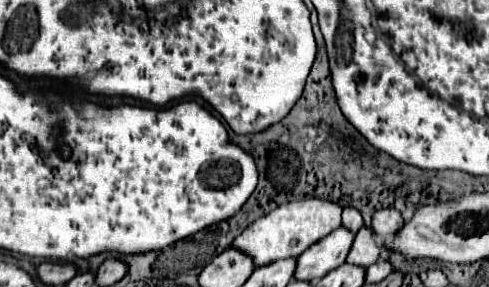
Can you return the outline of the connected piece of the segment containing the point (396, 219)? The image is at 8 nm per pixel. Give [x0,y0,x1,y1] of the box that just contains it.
[371,208,403,238]

